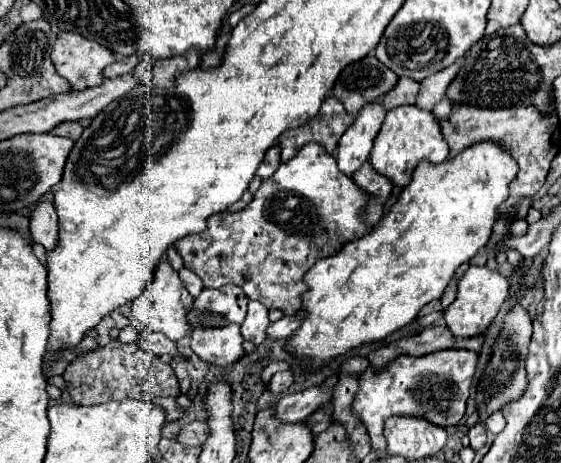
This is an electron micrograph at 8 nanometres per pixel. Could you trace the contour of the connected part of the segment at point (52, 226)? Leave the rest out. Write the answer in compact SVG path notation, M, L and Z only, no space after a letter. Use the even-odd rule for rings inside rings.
M38 203L30 213L30 237L36 243L42 243L48 251L56 247L58 215L52 203Z

